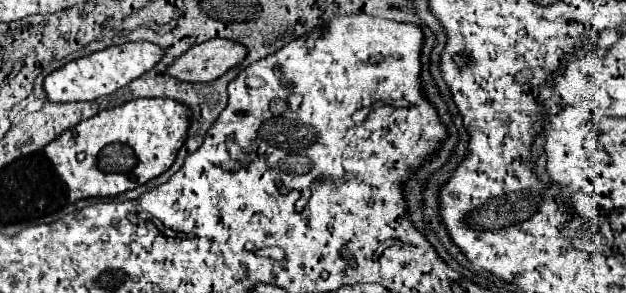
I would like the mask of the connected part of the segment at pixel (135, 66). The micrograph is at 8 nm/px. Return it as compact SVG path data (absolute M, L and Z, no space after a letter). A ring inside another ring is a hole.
M127 42L121 46L109 46L105 50L93 52L89 56L77 58L67 62L59 70L51 72L45 82L45 94L49 102L83 102L83 100L97 100L101 96L113 94L119 88L127 86L131 80L139 78L147 70L155 66L163 56L163 50L151 42Z

